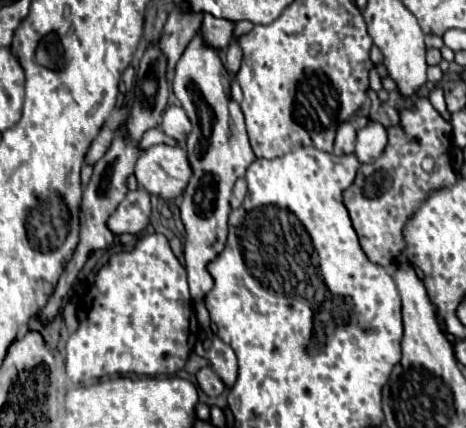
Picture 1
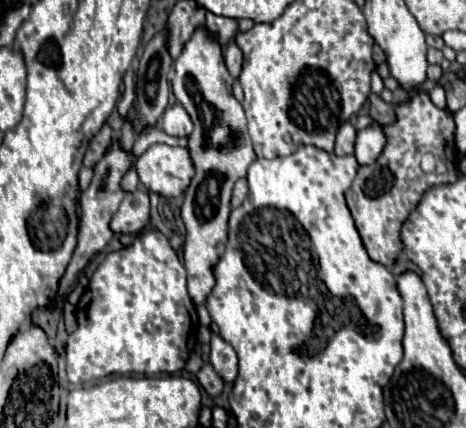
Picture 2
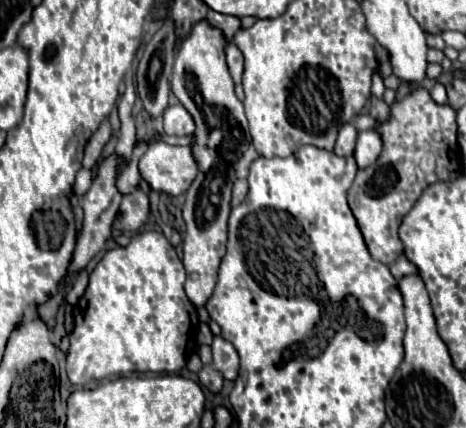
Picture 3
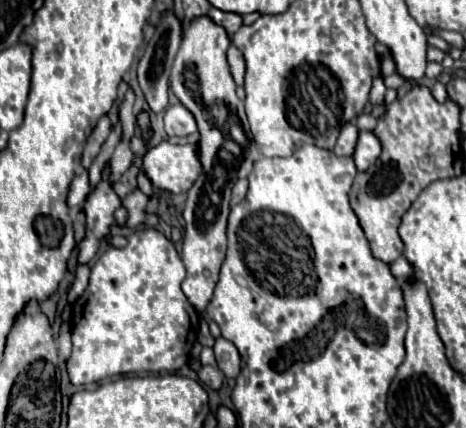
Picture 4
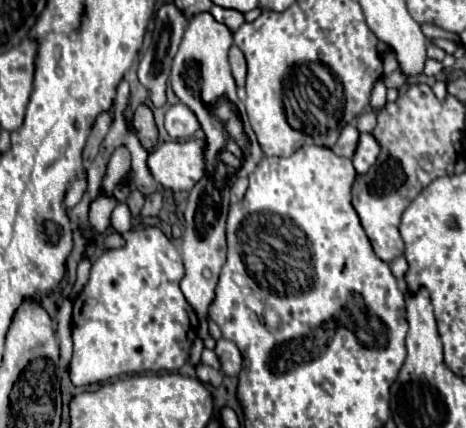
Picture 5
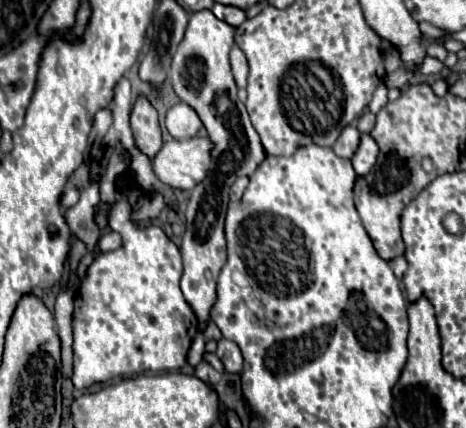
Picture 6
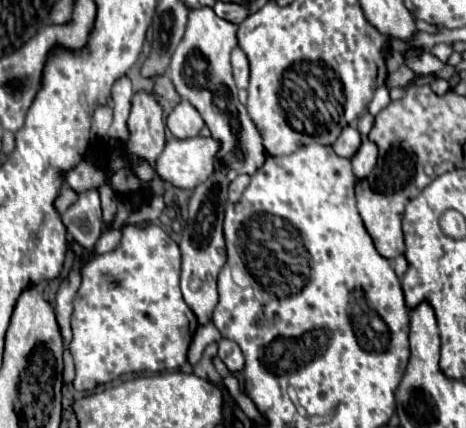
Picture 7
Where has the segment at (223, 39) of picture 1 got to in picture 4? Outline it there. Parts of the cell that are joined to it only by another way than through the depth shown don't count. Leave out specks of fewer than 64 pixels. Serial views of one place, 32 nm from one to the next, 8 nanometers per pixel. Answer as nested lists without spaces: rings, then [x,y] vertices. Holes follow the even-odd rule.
[[[210,8],[208,10],[208,16],[212,20],[216,20],[216,24],[224,26],[230,36],[242,26],[242,16],[240,14],[234,14],[234,12],[224,12],[224,10],[218,10],[218,8]]]

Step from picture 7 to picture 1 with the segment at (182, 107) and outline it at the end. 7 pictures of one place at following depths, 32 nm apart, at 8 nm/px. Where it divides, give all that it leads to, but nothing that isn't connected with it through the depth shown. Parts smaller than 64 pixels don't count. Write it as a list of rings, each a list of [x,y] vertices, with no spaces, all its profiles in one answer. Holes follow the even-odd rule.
[[[168,106],[164,110],[164,118],[162,118],[162,130],[176,138],[176,140],[184,140],[190,130],[192,130],[192,124],[190,124],[190,118],[188,114],[184,112],[184,108],[180,106]]]

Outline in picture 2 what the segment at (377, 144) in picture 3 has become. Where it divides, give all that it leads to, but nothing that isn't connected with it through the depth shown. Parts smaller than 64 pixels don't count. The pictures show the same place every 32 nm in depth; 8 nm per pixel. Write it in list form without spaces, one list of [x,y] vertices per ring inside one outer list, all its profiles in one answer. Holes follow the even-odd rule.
[[[374,124],[374,126],[358,132],[354,156],[360,166],[368,166],[368,164],[376,162],[382,148],[384,148],[384,132],[382,132],[380,124]]]

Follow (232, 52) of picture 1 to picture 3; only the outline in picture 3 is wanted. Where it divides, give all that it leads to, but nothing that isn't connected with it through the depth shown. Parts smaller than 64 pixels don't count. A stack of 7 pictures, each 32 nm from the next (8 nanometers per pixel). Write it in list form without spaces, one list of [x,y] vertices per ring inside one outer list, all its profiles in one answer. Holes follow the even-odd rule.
[[[230,42],[228,48],[226,48],[226,60],[228,60],[228,68],[230,68],[230,74],[232,74],[234,82],[240,84],[242,82],[242,72],[244,72],[244,56],[236,48],[234,42]]]

